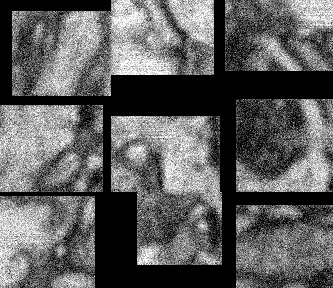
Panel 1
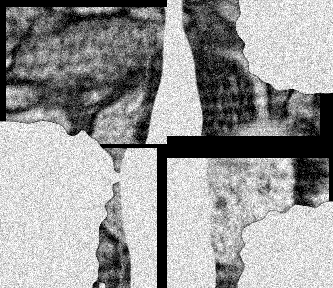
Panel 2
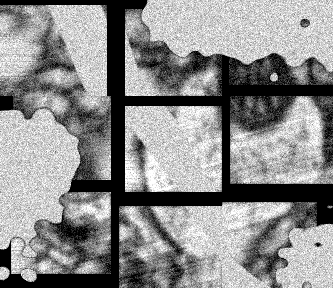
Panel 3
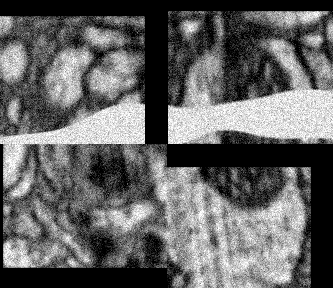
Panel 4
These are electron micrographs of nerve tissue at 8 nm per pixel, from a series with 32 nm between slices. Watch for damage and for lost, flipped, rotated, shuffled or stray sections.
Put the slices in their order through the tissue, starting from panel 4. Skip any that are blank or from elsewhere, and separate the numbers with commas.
4, 3, 1, 2

